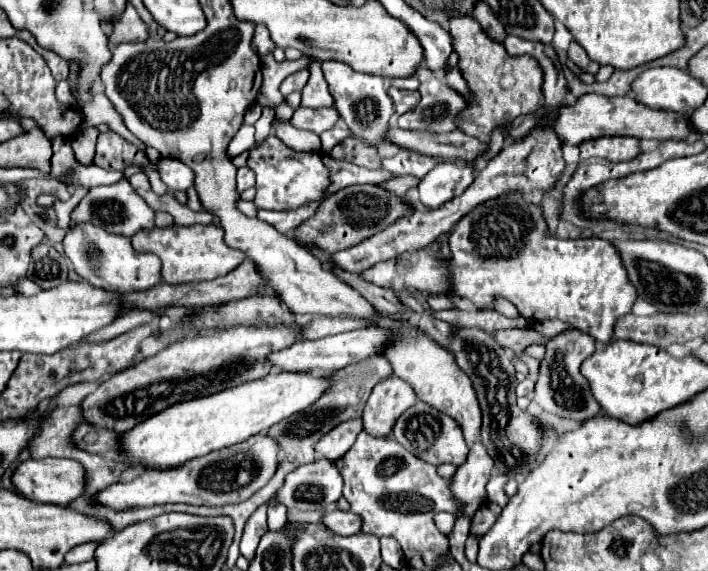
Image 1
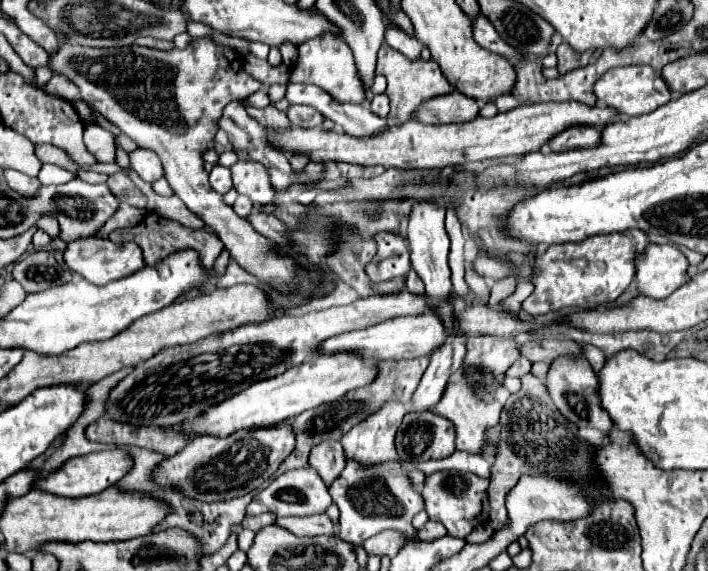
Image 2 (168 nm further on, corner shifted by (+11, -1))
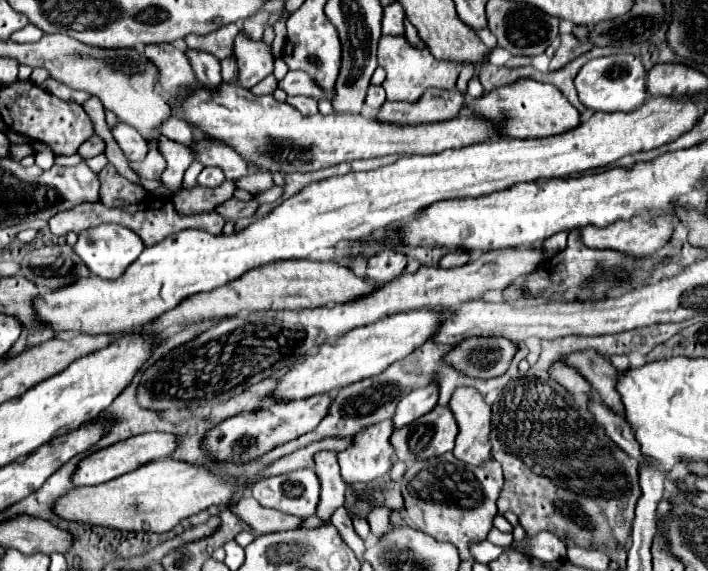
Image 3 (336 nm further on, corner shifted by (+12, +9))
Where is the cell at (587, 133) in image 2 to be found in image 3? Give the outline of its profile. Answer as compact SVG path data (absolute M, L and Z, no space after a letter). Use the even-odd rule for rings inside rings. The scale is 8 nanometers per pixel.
M522 80L512 86L504 86L500 90L492 90L484 94L482 98L472 102L474 112L480 112L482 116L500 122L502 120L502 134L514 136L514 138L546 138L564 134L580 124L580 112L556 90L554 86L534 82L534 80Z

